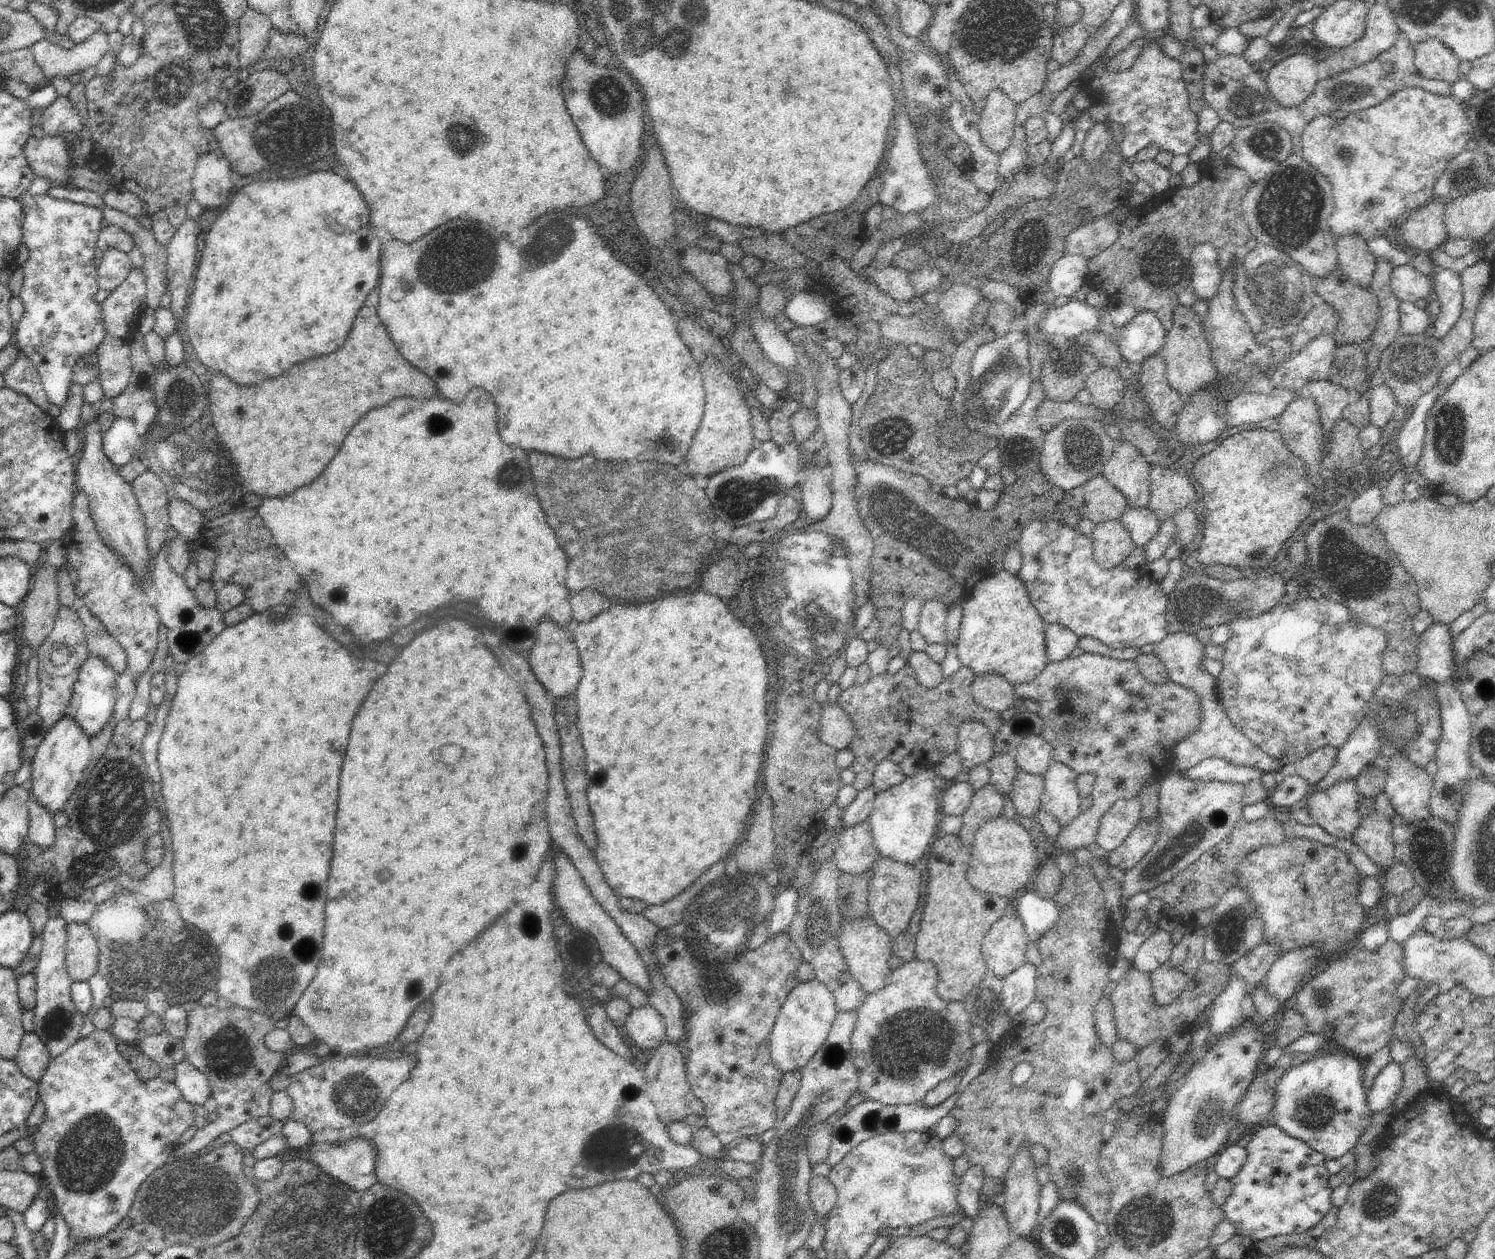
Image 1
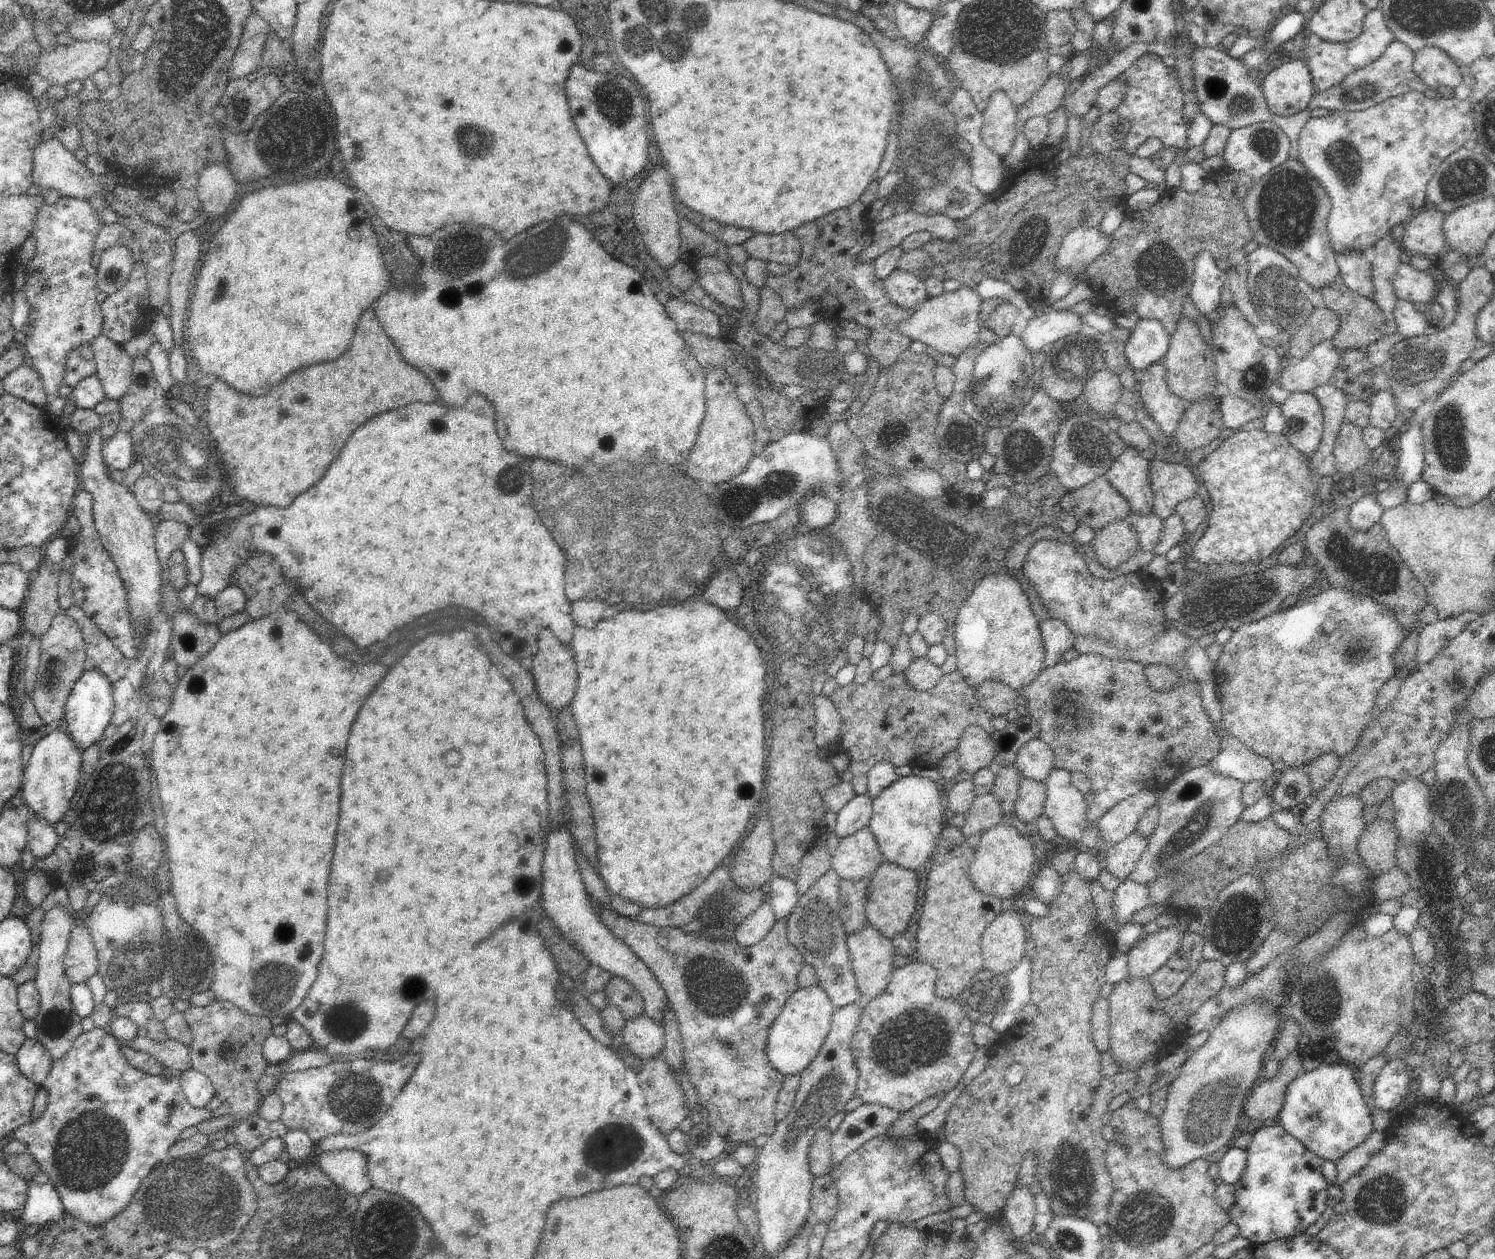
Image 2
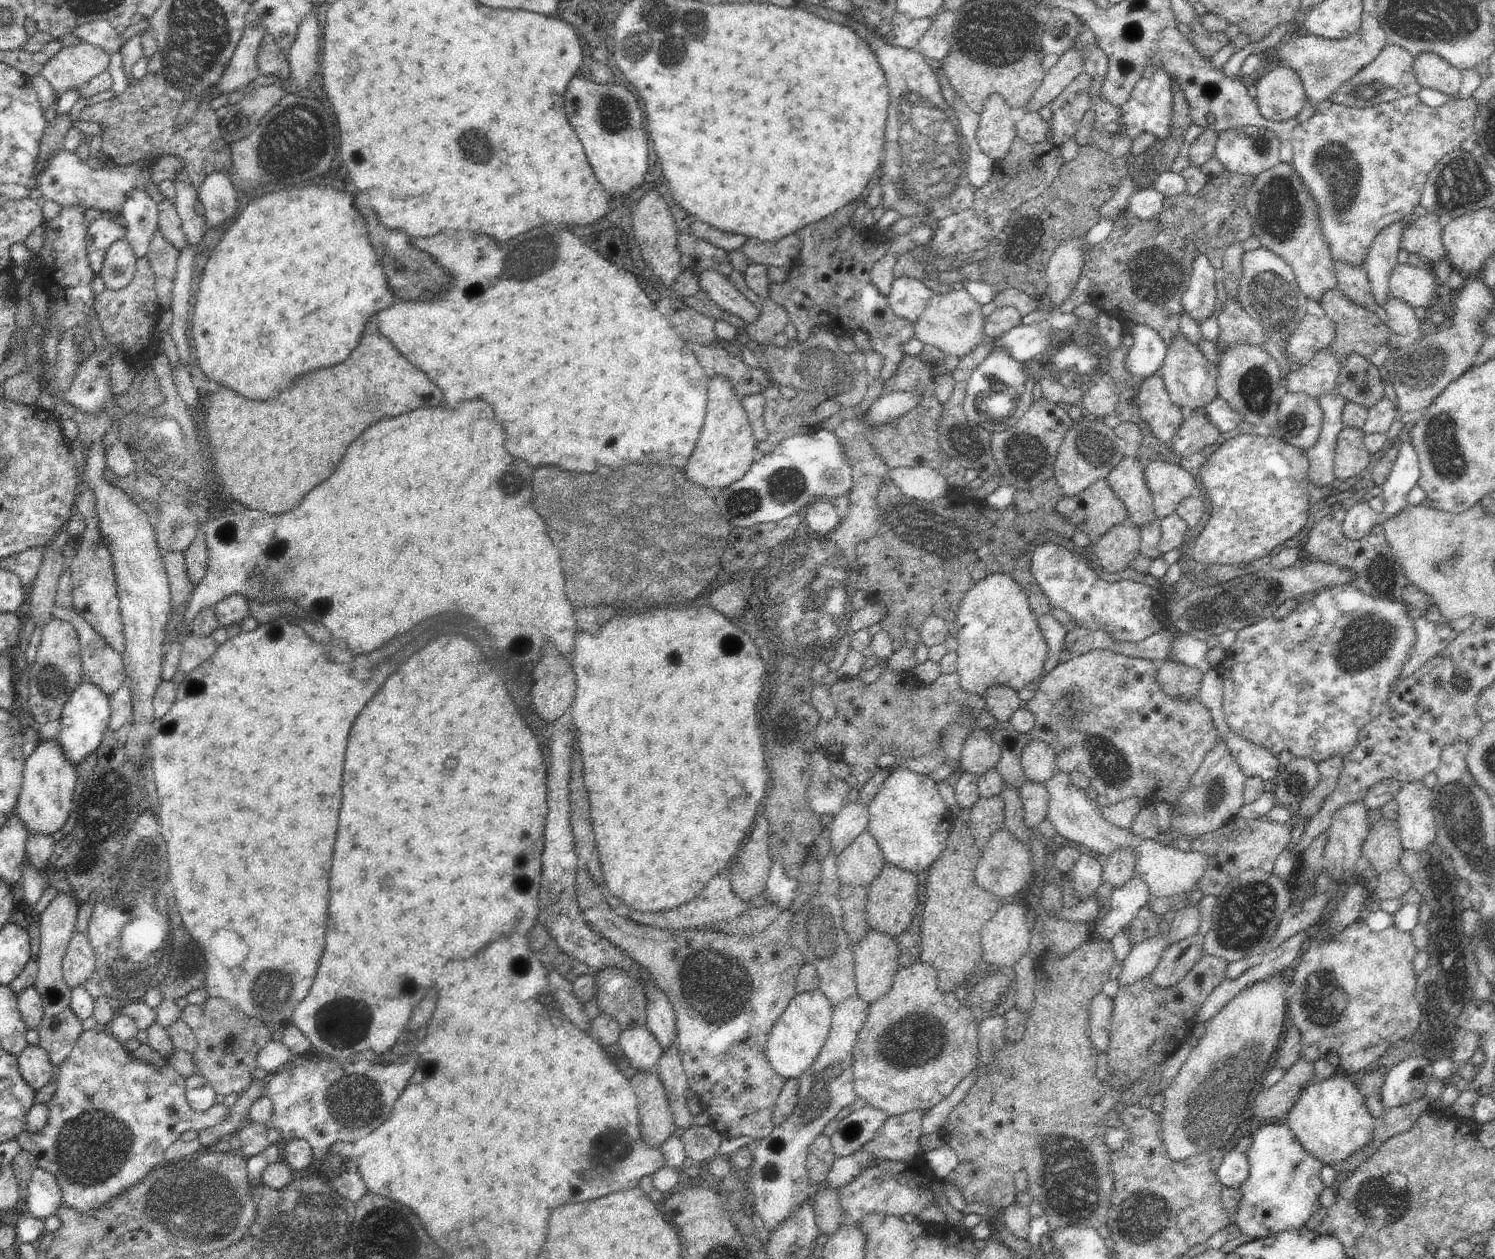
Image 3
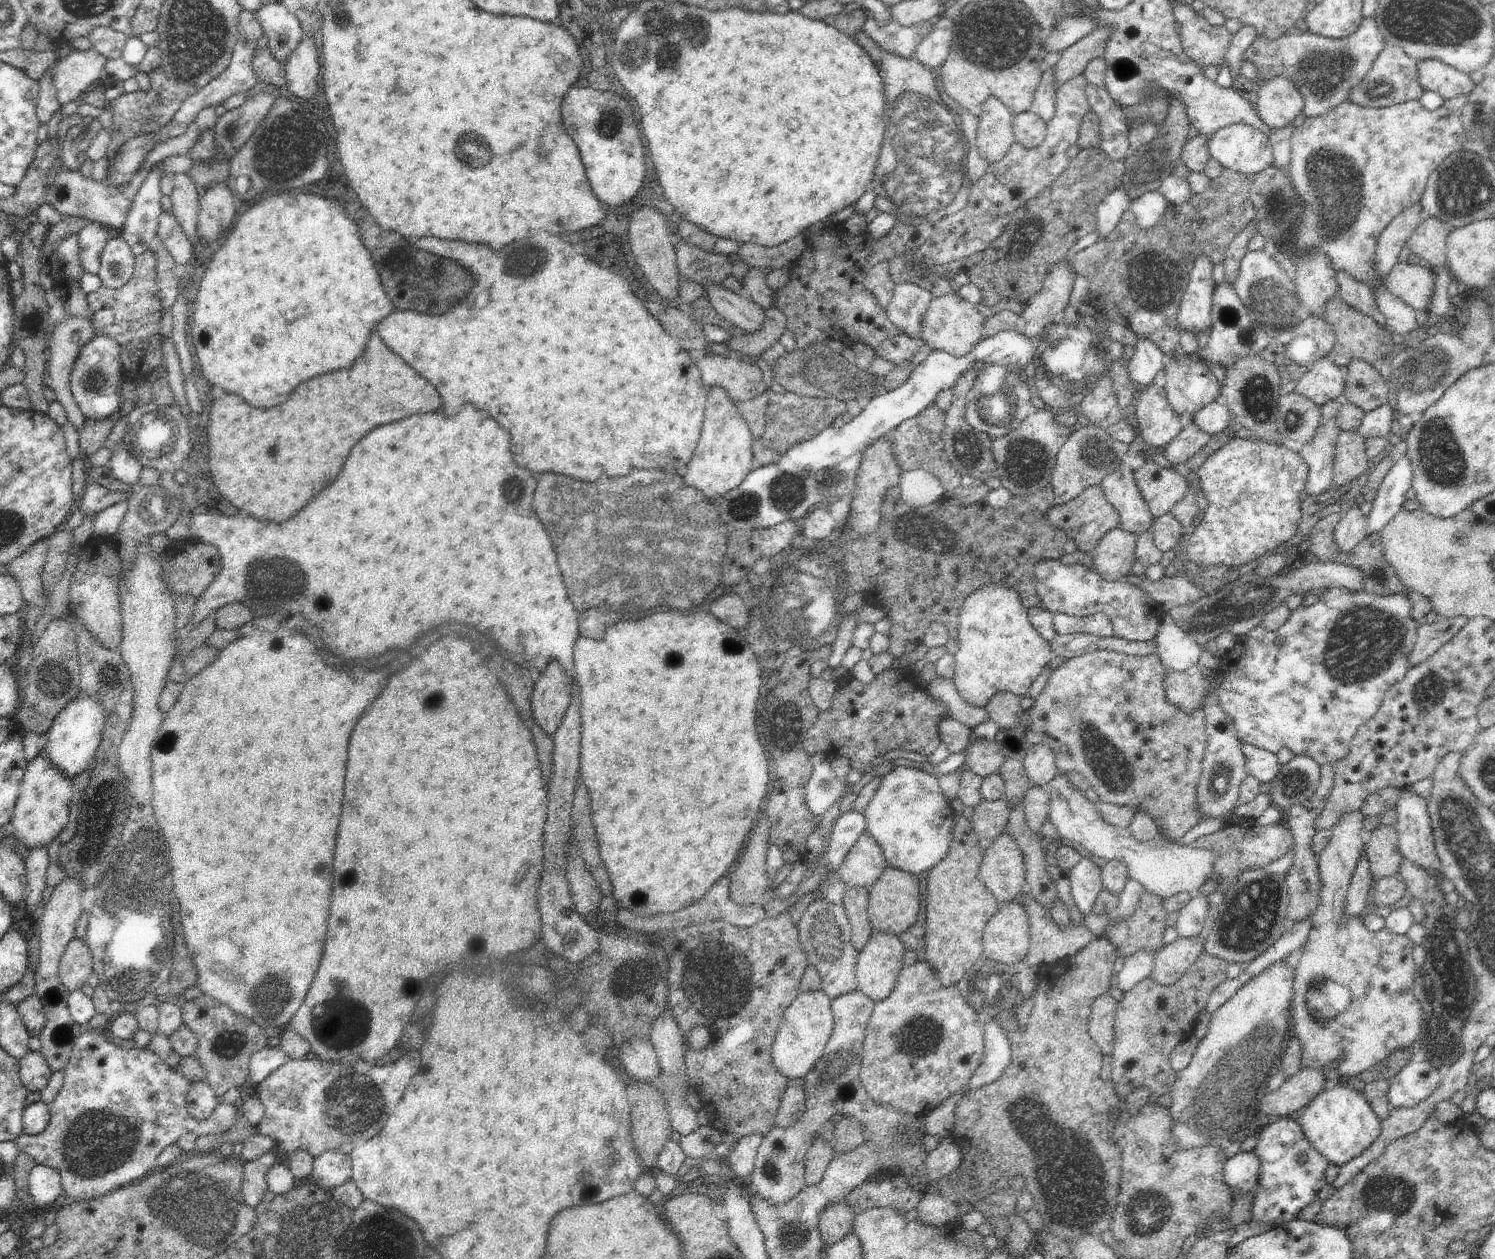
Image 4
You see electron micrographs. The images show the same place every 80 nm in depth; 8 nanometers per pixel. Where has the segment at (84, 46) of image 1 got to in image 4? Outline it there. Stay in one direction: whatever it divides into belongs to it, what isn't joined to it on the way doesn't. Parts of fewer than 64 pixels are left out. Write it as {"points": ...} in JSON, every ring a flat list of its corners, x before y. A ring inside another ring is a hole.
{"points":[[94,48,84,52,74,50,65,59,57,59,48,69,54,73,59,103,65,105,75,101,81,92,96,82,108,60]]}

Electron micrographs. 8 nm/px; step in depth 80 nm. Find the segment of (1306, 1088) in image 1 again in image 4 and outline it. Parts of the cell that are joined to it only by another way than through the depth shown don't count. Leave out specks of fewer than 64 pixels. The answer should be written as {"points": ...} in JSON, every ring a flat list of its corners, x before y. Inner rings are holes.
{"points":[[1346,1083,1328,1085,1294,1120,1317,1152,1339,1167,1368,1150,1381,1133,1381,1120,1367,1098]]}

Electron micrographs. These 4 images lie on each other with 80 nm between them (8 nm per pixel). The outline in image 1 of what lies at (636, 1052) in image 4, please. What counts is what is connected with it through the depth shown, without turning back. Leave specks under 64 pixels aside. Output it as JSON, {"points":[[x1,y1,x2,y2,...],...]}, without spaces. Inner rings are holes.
{"points":[[650,1004,634,1009,624,1024,626,1033,640,1050,657,1050,665,1041,667,1026]]}

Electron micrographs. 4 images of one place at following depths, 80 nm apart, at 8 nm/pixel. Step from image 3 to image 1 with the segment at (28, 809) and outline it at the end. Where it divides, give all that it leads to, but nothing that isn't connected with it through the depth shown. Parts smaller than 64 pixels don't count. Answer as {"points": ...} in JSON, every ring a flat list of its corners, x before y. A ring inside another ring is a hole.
{"points":[[64,715,50,730,37,747,31,762,29,794,46,807,49,813,59,813,72,796,86,774,91,757,90,738,70,715]]}

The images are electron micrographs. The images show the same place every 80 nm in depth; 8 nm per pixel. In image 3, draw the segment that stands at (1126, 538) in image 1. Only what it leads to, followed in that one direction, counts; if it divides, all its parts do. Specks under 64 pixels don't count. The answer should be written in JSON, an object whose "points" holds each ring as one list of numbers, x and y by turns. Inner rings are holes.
{"points":[[1129,522,1113,526,1100,540,1094,544,1093,552,1097,557,1097,565,1110,577,1122,572,1139,554,1141,528]]}

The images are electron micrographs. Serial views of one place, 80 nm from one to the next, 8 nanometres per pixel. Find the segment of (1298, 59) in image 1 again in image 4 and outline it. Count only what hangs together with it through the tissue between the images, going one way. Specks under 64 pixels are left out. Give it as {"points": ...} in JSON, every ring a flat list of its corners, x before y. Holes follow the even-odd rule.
{"points":[[1277,76,1272,80,1257,83,1257,91,1257,113,1271,129,1291,125,1303,111,1304,97,1286,77]]}

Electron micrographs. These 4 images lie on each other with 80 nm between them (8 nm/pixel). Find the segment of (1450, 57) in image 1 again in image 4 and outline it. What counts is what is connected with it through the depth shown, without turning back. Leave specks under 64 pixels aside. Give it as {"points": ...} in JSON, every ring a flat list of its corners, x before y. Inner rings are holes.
{"points":[[1426,59,1419,64,1419,83,1422,88,1433,90,1448,100,1470,94,1475,87,1468,73,1456,70,1438,59]]}

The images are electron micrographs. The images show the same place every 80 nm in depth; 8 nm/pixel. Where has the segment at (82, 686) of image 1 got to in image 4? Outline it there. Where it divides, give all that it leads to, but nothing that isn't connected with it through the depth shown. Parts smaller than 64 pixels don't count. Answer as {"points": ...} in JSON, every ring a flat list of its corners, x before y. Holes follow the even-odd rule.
{"points":[[80,691,80,694,56,715,50,728,42,735,40,754,49,759,56,770,73,782,76,777,94,766,103,730,109,722,103,712,102,704]]}

